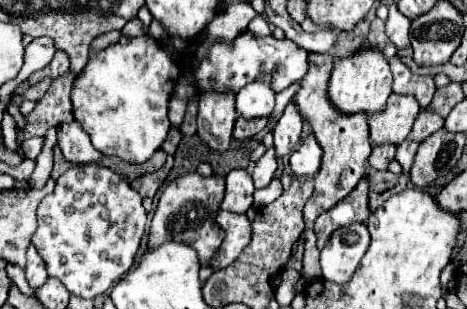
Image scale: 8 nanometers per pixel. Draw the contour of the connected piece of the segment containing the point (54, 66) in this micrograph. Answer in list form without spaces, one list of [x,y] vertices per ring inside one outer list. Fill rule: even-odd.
[[[56,51],[54,59],[52,59],[44,69],[40,69],[40,71],[32,73],[28,81],[30,81],[30,85],[34,85],[34,83],[38,83],[38,81],[40,81],[40,79],[44,79],[44,77],[60,77],[62,73],[68,73],[68,69],[70,69],[70,61],[68,61],[66,53]]]

